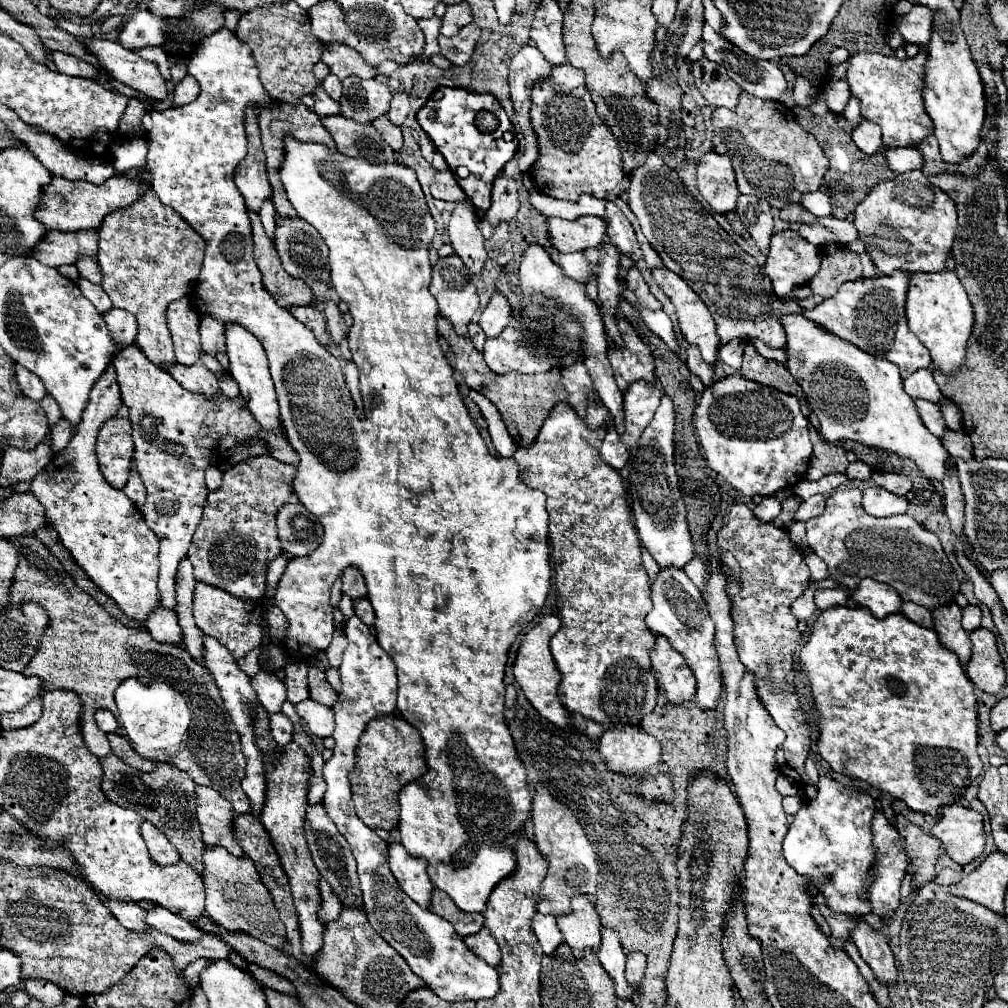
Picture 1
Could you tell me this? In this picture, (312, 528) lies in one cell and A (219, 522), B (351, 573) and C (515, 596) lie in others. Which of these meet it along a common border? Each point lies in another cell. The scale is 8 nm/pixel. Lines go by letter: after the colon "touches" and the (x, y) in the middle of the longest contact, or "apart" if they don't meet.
A: touches (276, 526)
B: apart
C: touches (321, 526)

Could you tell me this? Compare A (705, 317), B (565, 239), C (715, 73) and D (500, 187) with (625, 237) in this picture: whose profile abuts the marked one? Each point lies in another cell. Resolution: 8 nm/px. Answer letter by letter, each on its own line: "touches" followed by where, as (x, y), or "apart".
A: touches (670, 301)
B: touches (605, 231)
C: apart
D: apart

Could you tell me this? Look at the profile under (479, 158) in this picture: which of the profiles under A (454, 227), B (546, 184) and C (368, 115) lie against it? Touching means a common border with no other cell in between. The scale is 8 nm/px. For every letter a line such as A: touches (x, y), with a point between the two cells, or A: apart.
A: touches (472, 204)
B: apart
C: apart

